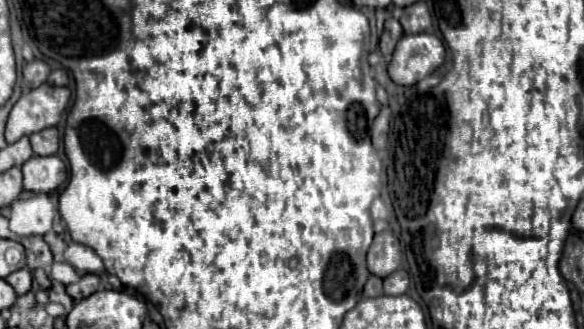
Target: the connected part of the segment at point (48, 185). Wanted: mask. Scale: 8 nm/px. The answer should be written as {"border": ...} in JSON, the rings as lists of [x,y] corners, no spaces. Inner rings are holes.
{"border":[[[33,156],[23,164],[23,186],[31,192],[53,192],[67,178],[65,162],[59,156]]]}

